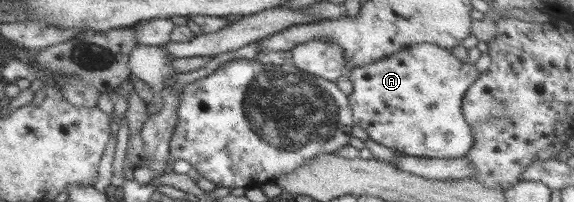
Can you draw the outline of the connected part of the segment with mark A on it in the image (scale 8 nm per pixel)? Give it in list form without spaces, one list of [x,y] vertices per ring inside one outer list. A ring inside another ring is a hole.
[[[419,43],[399,52],[353,68],[348,74],[351,81],[351,94],[348,104],[352,111],[354,125],[365,130],[373,142],[399,152],[405,156],[431,159],[459,159],[465,157],[473,145],[472,133],[461,113],[461,99],[469,85],[475,82],[479,72],[473,64],[463,63],[451,55],[448,49],[435,44]]]

